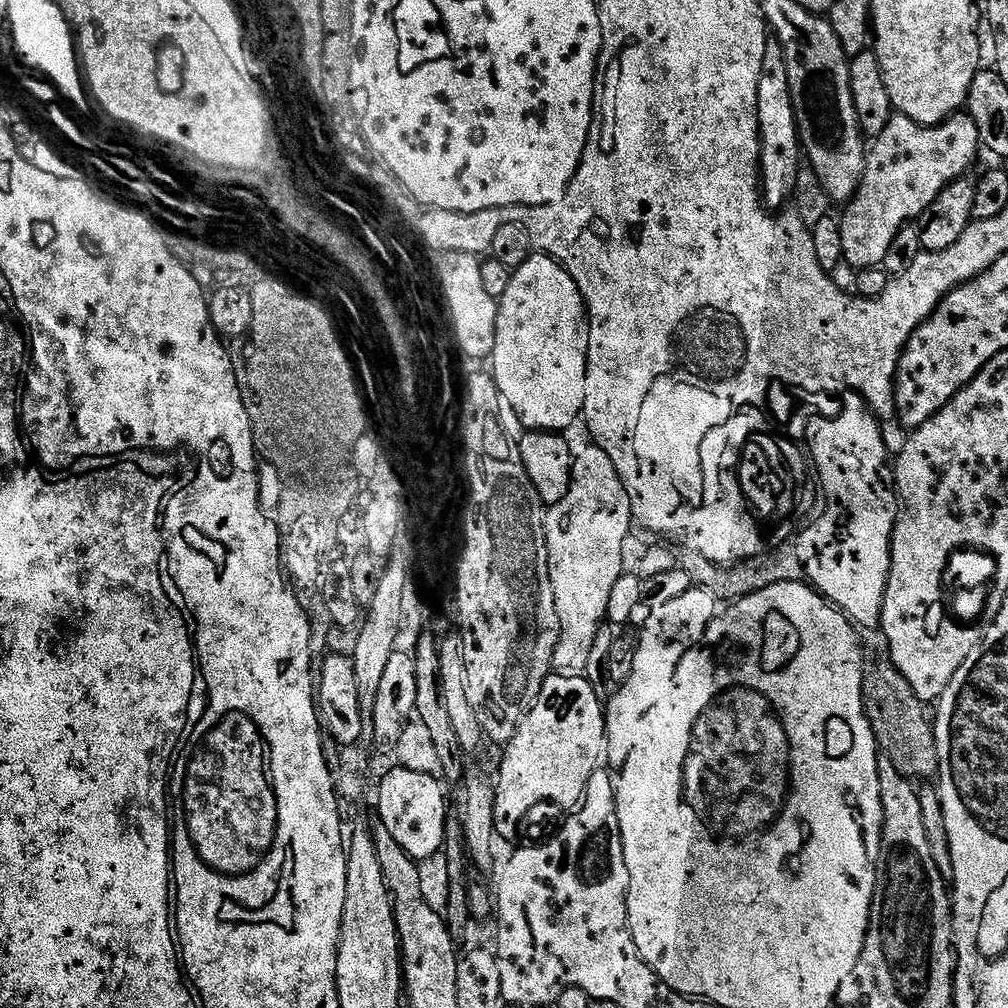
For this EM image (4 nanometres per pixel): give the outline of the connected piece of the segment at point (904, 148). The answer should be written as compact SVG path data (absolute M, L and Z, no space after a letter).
M894 114L890 122L886 122L886 130L878 134L871 141L866 152L864 162L864 177L858 186L856 195L847 201L844 217L839 217L843 259L853 270L874 268L883 265L886 250L890 250L890 242L898 234L898 230L909 227L913 222L919 221L922 213L928 209L930 202L961 178L969 175L976 155L982 152L978 126L974 118L968 114L949 116L941 124L919 124L908 116Z

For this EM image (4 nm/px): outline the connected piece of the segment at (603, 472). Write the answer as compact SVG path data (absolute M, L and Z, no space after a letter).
M598 446L584 448L575 453L572 462L572 481L570 490L562 502L551 505L544 514L544 537L548 547L548 565L550 582L554 586L554 606L558 610L560 623L560 641L554 650L552 667L560 674L580 674L585 671L590 659L590 650L594 649L594 640L608 615L608 603L611 590L620 576L625 574L624 543L628 540L628 531L634 528L632 507L626 486L614 470L614 462Z

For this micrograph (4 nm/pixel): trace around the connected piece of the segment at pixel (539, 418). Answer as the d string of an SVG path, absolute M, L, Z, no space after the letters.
M534 254L523 266L512 272L510 286L506 286L506 294L499 297L498 300L496 337L494 338L494 350L490 357L490 371L500 388L500 395L506 401L507 407L509 404L516 411L516 416L525 424L523 426L525 429L560 434L565 431L563 428L568 428L575 420L581 419L586 398L586 366L588 365L588 343L590 342L588 330L588 306L584 303L584 296L580 293L580 288L563 264L558 263L547 254Z

